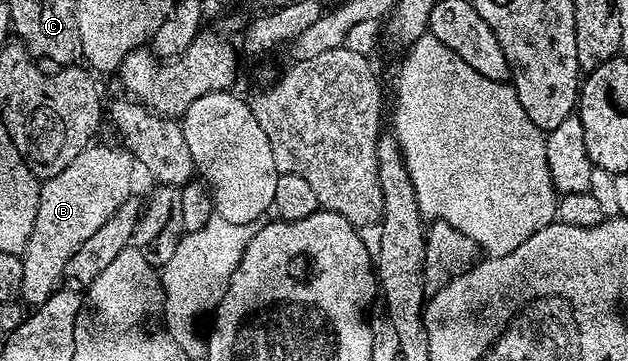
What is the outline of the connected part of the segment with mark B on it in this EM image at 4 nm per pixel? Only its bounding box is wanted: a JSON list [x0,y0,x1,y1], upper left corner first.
[20,144,136,307]

